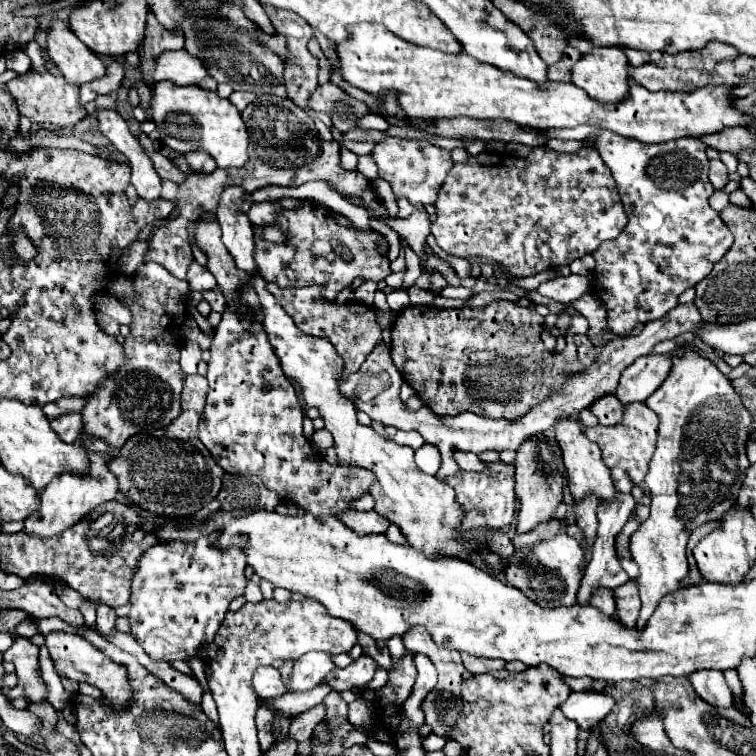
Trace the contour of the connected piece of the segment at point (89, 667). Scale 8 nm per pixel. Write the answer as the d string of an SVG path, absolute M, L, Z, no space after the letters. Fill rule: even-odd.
M51 631L49 635L45 635L45 645L51 653L51 659L53 659L53 665L55 665L55 671L59 677L67 677L69 681L75 681L75 683L89 683L89 685L101 689L103 699L115 709L123 709L133 703L127 669L123 665L111 661L107 655L99 653L99 649L95 649L95 645L91 645L87 639L83 639L83 635L67 633L67 631Z

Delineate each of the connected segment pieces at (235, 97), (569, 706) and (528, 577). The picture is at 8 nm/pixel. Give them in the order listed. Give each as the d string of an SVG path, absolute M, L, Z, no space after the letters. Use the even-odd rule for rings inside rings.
M235 91L235 93L229 97L229 101L231 101L239 111L243 111L251 101L255 101L255 93L251 93L251 91Z
M573 691L569 699L561 703L561 709L569 719L577 721L581 729L591 729L591 725L599 725L613 711L613 705L615 705L615 699L607 693Z
M561 519L561 529L549 541L541 541L535 545L517 547L509 557L501 557L501 565L505 569L507 585L523 591L531 601L541 607L559 607L559 605L575 605L577 589L581 581L581 561L583 549L579 543L567 535L567 521Z

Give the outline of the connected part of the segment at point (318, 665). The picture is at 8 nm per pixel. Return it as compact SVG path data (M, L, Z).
M311 651L311 653L307 653L307 655L303 655L303 657L299 657L295 661L291 677L289 677L287 691L307 691L307 689L313 689L333 669L335 669L335 665L333 665L329 653Z

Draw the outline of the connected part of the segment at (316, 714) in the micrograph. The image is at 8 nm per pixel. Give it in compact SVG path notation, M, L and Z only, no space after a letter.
M317 705L315 709L311 709L309 713L305 713L301 717L295 717L291 721L291 737L295 737L297 741L309 741L315 725L321 723L323 717L325 717L325 707L323 705Z

